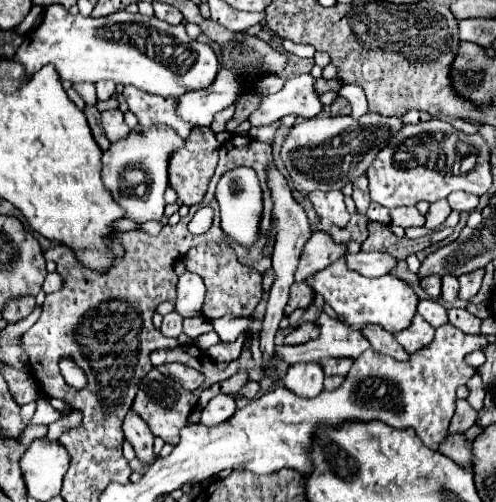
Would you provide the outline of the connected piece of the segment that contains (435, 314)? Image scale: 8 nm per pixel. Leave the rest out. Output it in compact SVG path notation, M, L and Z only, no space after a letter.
M421 299L419 301L419 307L417 307L417 313L433 327L441 327L447 323L447 309L439 303L439 301L433 301L433 299Z

